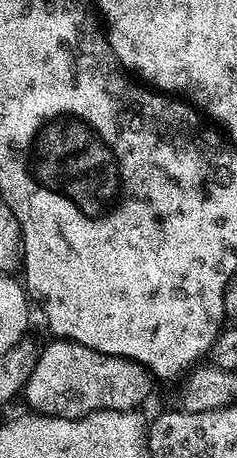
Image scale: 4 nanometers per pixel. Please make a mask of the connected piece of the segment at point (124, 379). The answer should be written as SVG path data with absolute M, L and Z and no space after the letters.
M73 340L50 341L38 353L35 370L31 370L31 378L23 389L23 400L25 396L34 413L74 420L92 412L131 412L140 409L148 398L151 373L139 362L108 356Z

